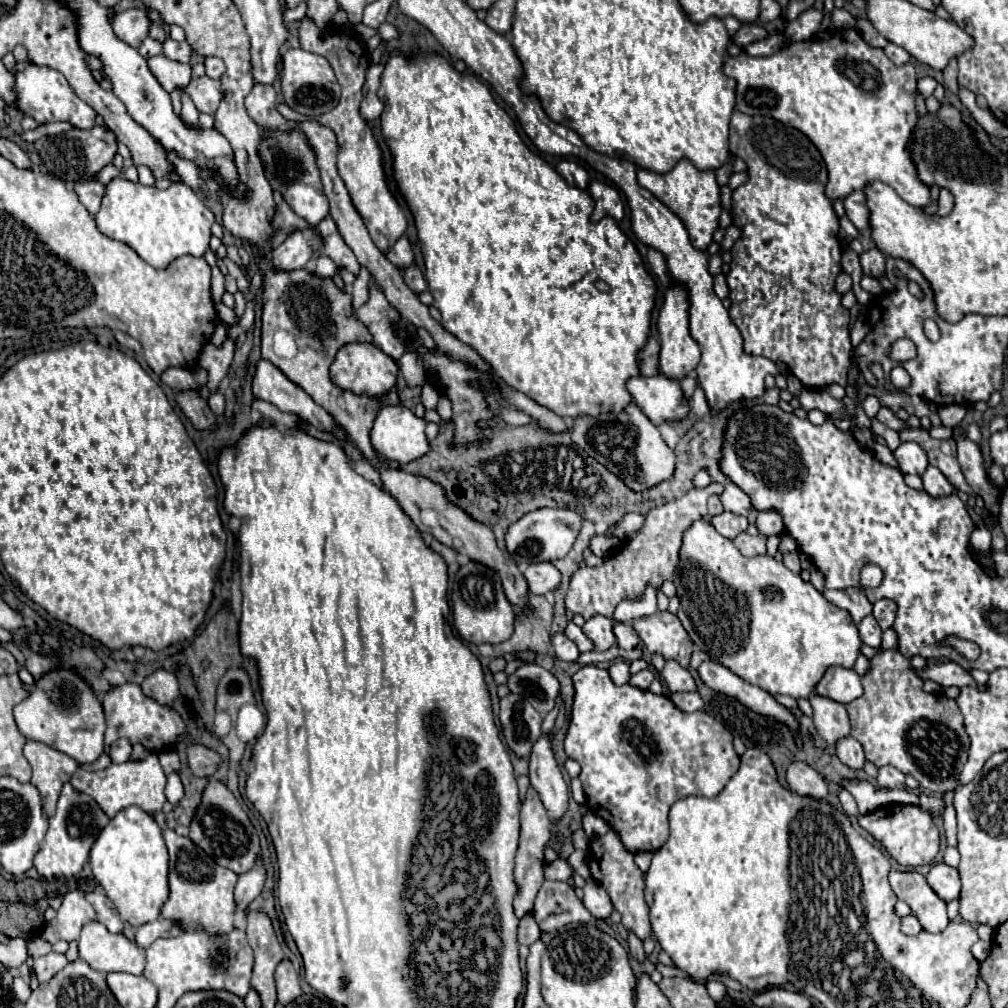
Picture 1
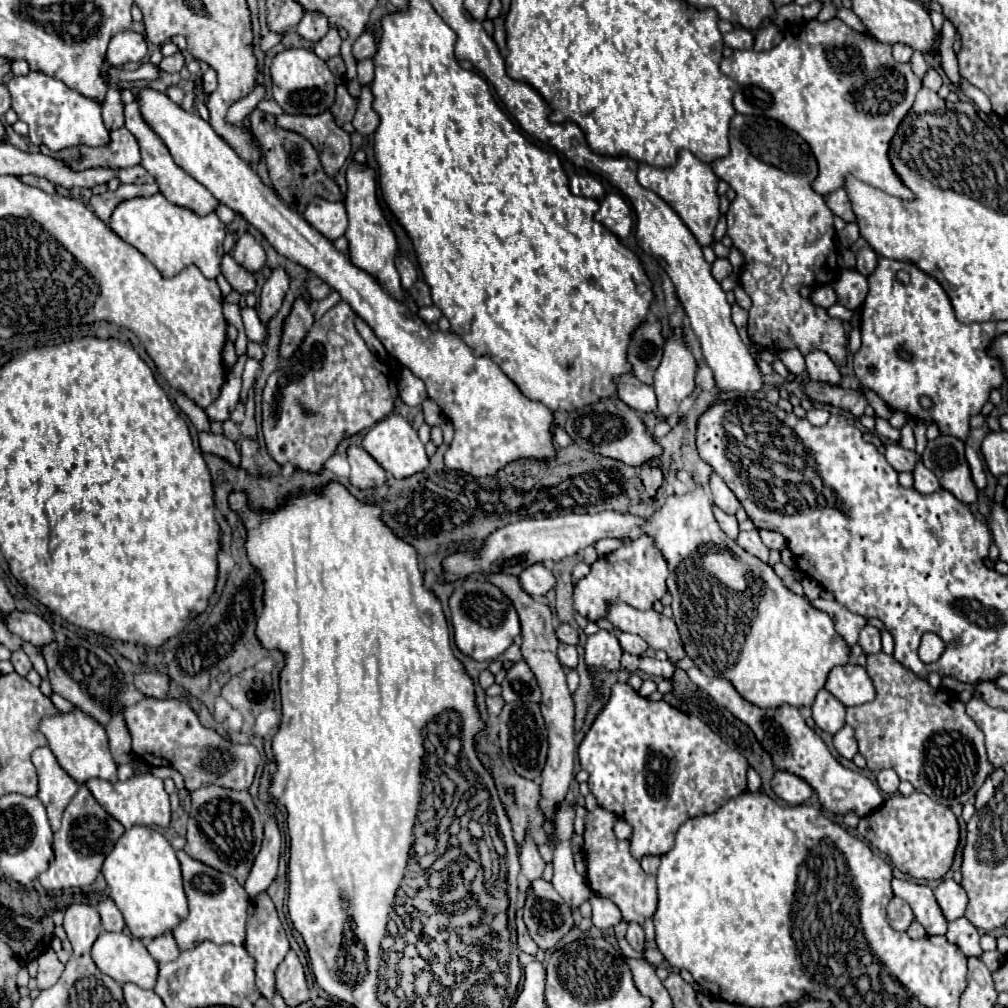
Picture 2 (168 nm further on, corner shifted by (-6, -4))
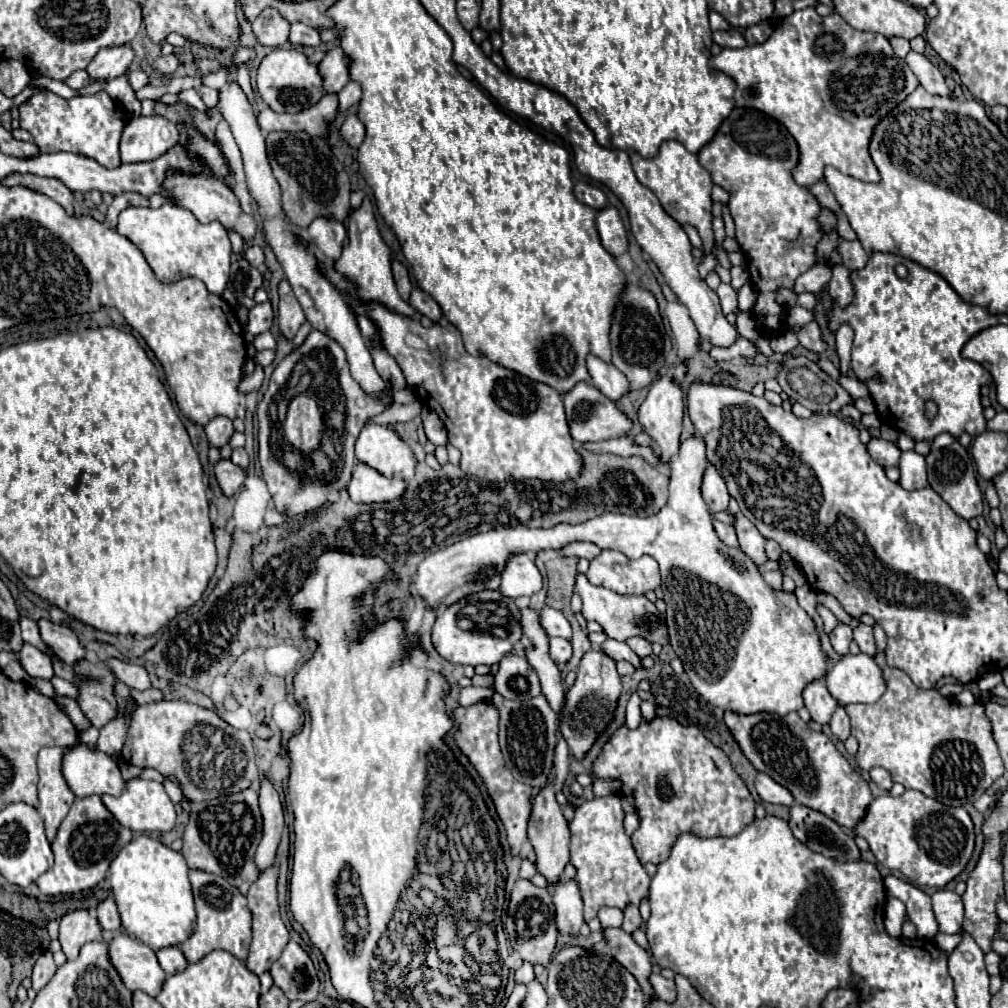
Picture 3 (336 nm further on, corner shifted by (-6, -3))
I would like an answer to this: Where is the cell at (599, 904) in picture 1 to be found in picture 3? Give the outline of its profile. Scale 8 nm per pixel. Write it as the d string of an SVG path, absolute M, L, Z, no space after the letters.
M602 907L598 911L598 919L600 919L602 927L620 927L622 925L622 909Z

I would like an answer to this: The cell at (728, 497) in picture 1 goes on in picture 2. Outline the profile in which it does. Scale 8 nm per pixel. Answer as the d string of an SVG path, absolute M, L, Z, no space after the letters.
M718 474L710 478L710 490L714 496L714 504L722 508L726 514L736 514L736 510L742 508L740 500L736 500L736 494L728 488L728 484L724 484L724 480Z

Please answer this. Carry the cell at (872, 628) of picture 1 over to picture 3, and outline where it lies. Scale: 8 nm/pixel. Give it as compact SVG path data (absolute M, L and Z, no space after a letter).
M858 625L854 629L854 641L858 643L862 653L866 653L866 655L874 655L876 653L876 643L874 643L874 635L872 635L872 627Z

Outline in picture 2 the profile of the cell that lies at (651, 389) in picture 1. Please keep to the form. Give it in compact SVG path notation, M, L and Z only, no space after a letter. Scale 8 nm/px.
M626 374L616 378L618 382L618 398L628 404L630 408L634 408L640 414L646 412L656 412L656 396L654 396L654 388L636 380L636 376Z

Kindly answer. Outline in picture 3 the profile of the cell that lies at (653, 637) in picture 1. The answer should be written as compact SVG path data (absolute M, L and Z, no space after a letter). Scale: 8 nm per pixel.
M578 575L574 583L574 591L582 599L582 615L586 621L596 621L604 629L604 633L616 641L626 641L628 637L644 637L650 643L668 643L668 633L666 633L666 621L664 615L658 613L656 605L650 603L644 595L618 595L606 587L596 587L592 585L586 575Z

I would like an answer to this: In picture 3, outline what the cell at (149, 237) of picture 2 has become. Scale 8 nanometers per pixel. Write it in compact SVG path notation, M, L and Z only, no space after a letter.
M164 203L158 209L128 207L118 217L118 233L130 239L146 257L160 283L176 283L186 277L200 279L214 295L222 295L230 271L230 239L216 221L204 225L188 209Z

